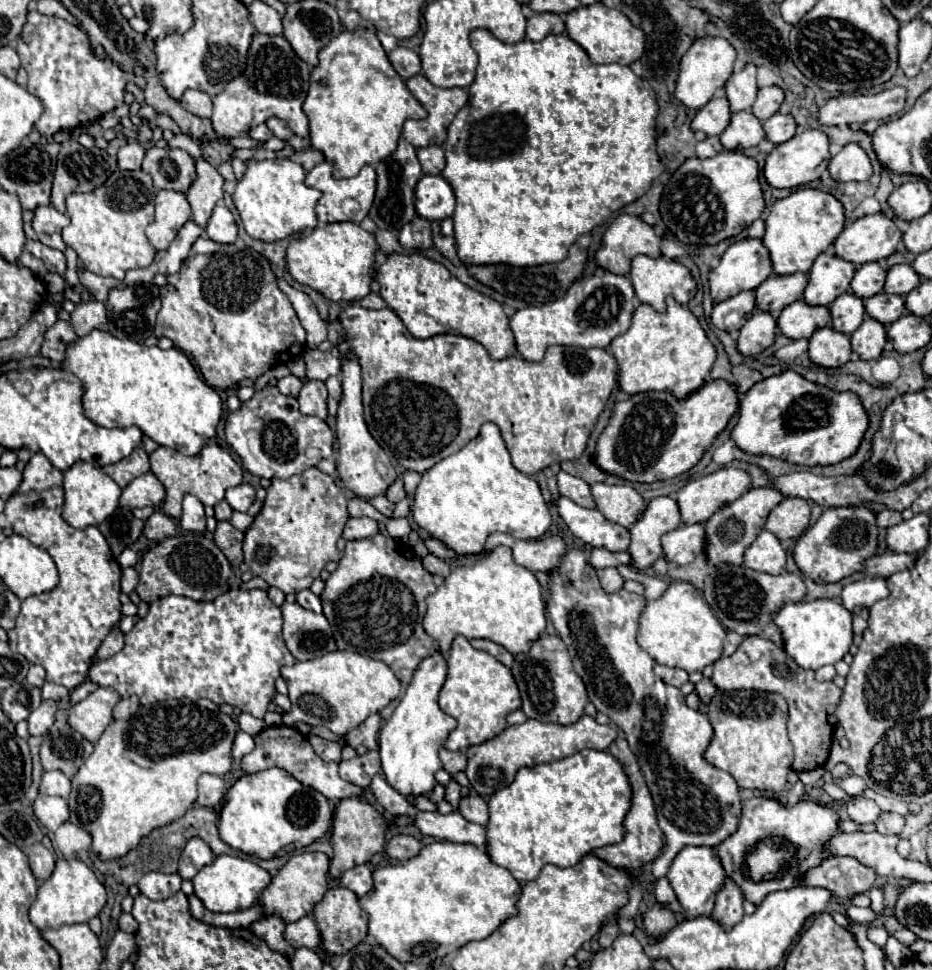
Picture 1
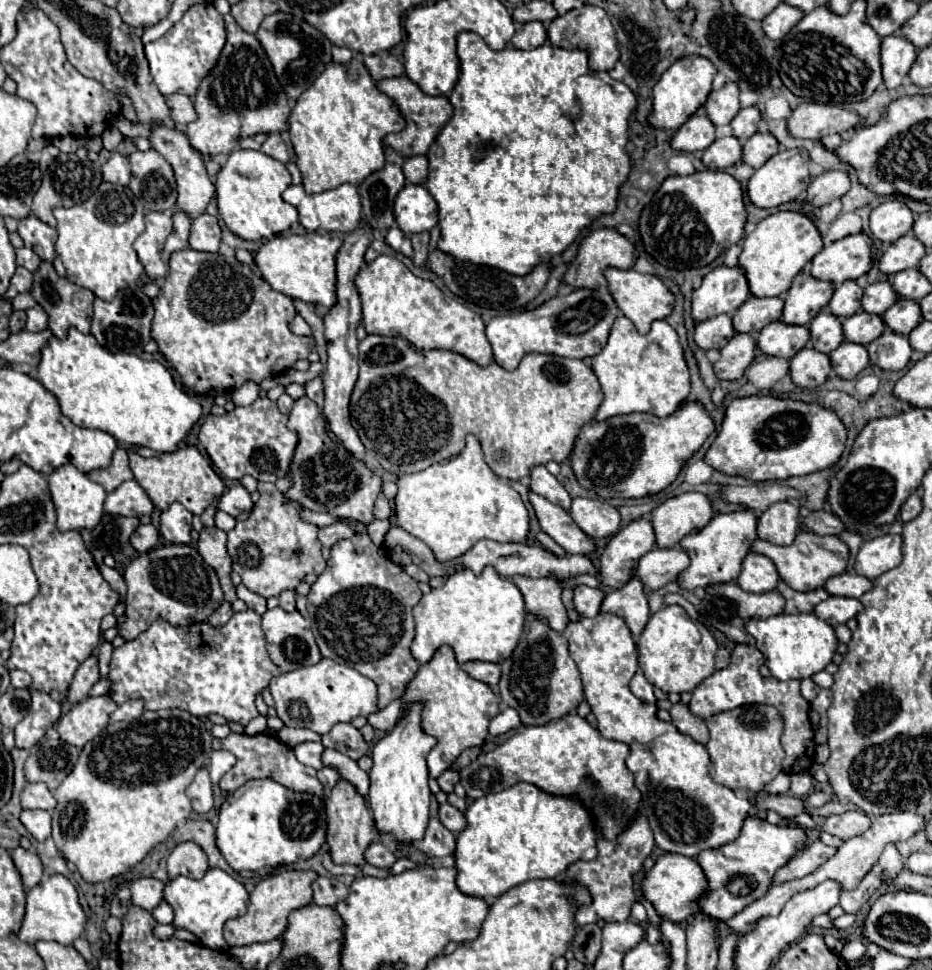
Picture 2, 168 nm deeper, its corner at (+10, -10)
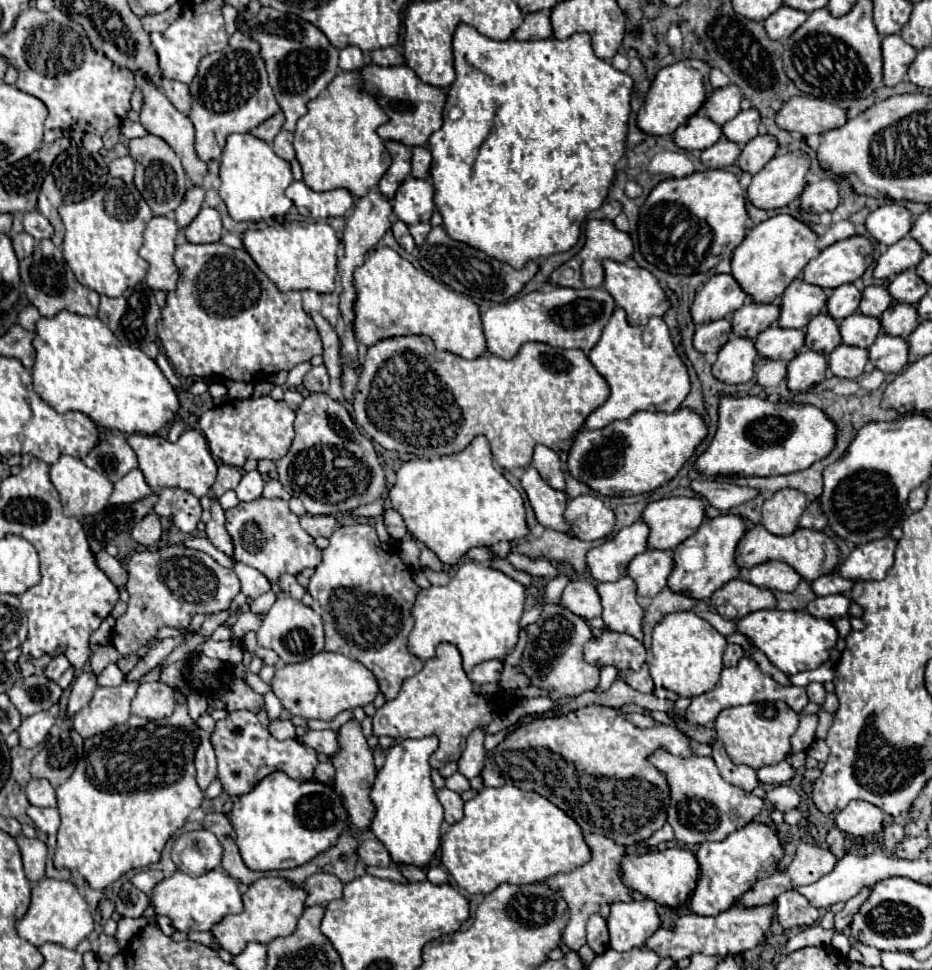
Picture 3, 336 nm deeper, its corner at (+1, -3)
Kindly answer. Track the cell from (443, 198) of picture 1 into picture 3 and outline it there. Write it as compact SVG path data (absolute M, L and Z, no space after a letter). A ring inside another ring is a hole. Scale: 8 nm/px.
M408 177L396 191L392 201L394 213L406 225L430 221L436 205L434 205L434 187L424 179Z

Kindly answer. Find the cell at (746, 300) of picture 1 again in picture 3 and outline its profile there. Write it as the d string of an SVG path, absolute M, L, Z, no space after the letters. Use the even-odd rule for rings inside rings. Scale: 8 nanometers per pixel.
M716 319L704 325L698 325L694 335L694 347L700 353L718 351L732 335L732 323L728 319Z

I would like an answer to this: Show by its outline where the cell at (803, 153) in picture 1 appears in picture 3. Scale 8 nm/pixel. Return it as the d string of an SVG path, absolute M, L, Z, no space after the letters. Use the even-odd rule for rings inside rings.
M790 151L790 153L782 153L776 155L774 159L770 159L762 171L758 171L752 177L752 183L748 187L748 199L760 207L760 209L780 209L786 207L788 203L792 203L796 197L802 195L804 187L806 187L806 173L810 169L810 159L802 153L802 151Z

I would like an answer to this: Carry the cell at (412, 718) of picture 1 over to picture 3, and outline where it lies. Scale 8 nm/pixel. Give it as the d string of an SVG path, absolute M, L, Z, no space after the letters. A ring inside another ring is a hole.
M438 737L422 739L402 739L388 749L384 767L378 771L376 783L372 787L372 801L376 805L376 817L372 821L372 833L384 843L392 861L410 863L416 867L426 867L440 845L440 823L442 805L436 797L432 783L430 755L438 747Z

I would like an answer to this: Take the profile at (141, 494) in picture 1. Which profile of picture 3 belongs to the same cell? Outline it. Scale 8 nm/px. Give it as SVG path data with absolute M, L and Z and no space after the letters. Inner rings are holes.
M134 469L130 471L126 477L122 477L118 483L114 483L114 493L110 495L108 503L112 505L130 505L130 503L136 503L144 497L152 495L152 489L150 485L144 481L144 475L140 469Z

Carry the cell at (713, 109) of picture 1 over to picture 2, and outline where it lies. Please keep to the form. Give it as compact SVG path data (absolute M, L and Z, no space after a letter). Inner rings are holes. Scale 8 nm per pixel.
M693 114L673 136L671 148L679 152L697 152L711 146L715 140L715 126L705 114Z

